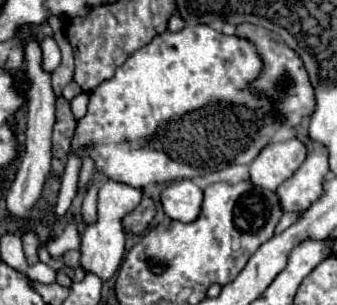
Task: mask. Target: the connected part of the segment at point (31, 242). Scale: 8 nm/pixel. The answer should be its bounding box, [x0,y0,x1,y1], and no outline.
[23,232,39,264]

